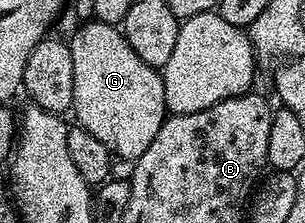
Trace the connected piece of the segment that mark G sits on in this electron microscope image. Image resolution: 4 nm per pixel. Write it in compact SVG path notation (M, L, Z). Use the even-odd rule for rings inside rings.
M92 21L84 22L79 28L80 31L69 39L73 53L73 115L79 118L76 119L78 126L89 129L101 145L111 150L112 156L137 160L145 149L149 149L153 137L157 137L157 129L161 129L169 114L162 74L156 68L145 65L145 61L133 53L129 41L116 24Z

